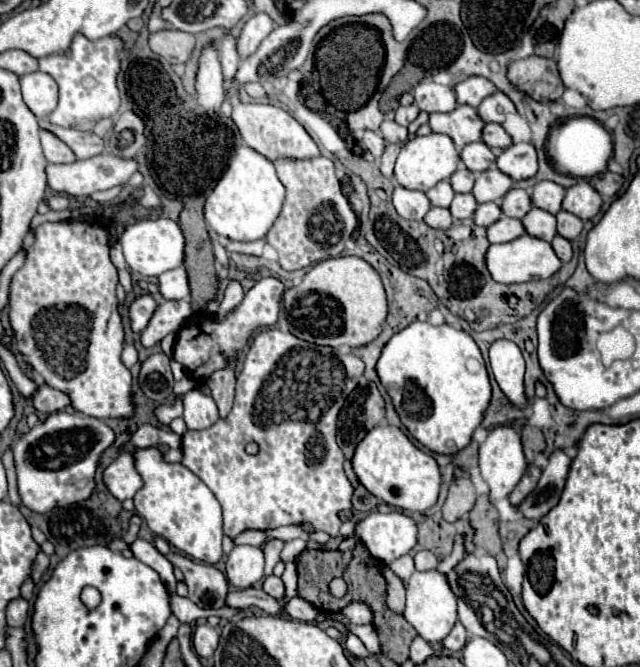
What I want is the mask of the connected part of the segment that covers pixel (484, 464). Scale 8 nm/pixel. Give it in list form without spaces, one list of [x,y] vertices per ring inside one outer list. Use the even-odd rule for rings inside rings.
[[[496,427],[494,431],[490,431],[486,441],[480,445],[480,473],[482,473],[482,479],[488,483],[488,489],[490,489],[488,495],[490,495],[492,503],[508,497],[512,493],[516,483],[524,475],[526,467],[528,467],[528,463],[522,453],[520,433],[514,427]]]

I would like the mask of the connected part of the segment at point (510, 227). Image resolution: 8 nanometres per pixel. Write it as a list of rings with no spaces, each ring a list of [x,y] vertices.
[[[502,215],[496,223],[492,223],[486,229],[486,235],[488,235],[490,243],[506,243],[506,241],[512,241],[512,239],[524,235],[524,227],[520,225],[520,219]]]

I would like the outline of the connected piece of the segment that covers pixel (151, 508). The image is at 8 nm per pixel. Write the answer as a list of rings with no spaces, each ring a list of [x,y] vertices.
[[[142,447],[132,451],[136,471],[140,473],[144,485],[134,495],[136,513],[144,517],[148,527],[164,537],[184,555],[216,563],[222,557],[222,509],[214,493],[204,485],[204,481],[192,473],[182,463],[164,461],[164,453],[158,447]]]

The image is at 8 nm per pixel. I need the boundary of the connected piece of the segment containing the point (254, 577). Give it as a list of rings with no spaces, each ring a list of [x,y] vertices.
[[[238,545],[226,559],[226,579],[238,589],[246,589],[262,581],[264,577],[264,553],[260,547]]]

